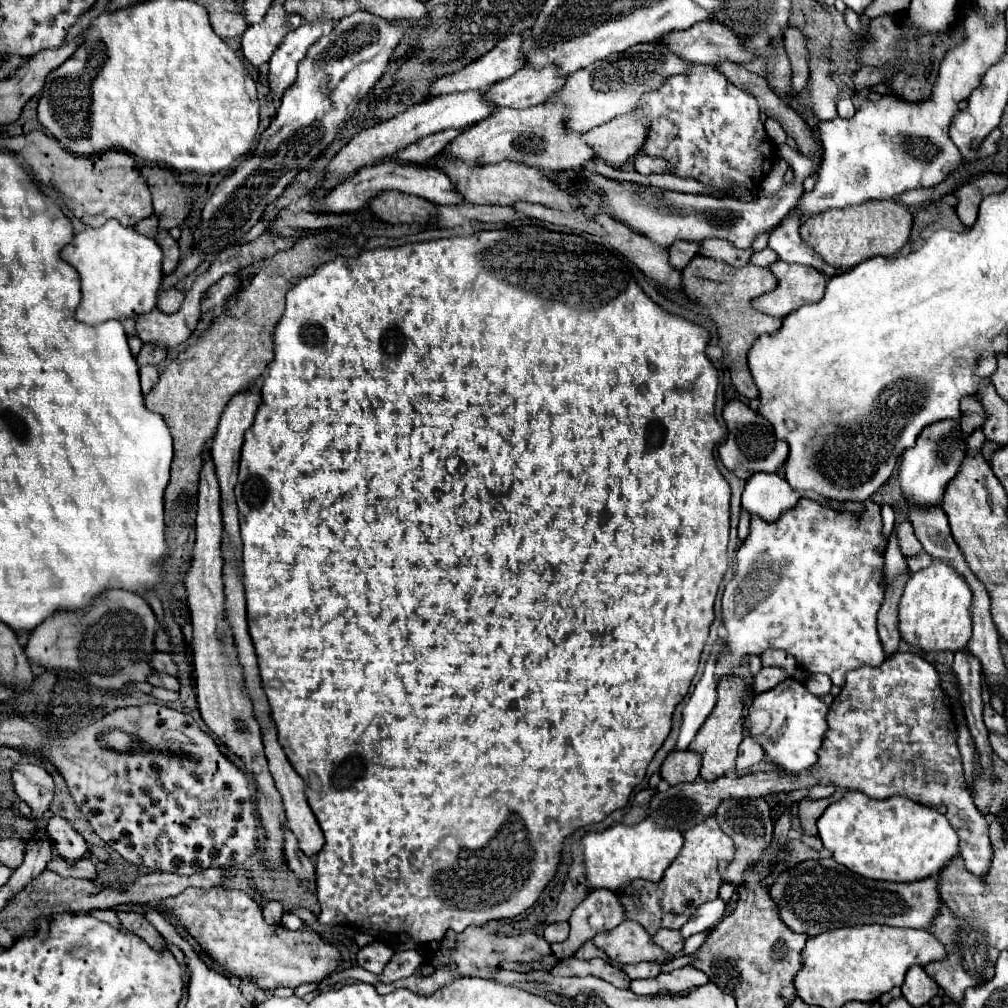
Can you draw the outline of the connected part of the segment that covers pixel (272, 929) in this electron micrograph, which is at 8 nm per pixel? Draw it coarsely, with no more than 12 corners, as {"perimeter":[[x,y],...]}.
{"perimeter":[[243,890],[163,906],[227,974],[273,992],[341,960],[311,928],[267,924]]}

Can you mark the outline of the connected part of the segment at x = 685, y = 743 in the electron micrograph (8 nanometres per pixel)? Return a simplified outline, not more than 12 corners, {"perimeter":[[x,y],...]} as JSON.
{"perimeter":[[711,660],[683,708],[675,750],[687,750],[715,706],[717,680]]}

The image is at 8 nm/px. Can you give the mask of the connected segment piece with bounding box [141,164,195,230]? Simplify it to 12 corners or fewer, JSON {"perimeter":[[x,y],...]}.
{"perimeter":[[143,166],[163,230],[181,226],[195,190],[169,168]]}

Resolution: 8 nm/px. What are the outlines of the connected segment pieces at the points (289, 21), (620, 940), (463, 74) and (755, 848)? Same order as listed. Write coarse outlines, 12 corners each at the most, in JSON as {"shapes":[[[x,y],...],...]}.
{"shapes":[[[271,2],[241,38],[245,58],[265,66],[303,18]],[[635,920],[601,932],[593,944],[611,962],[667,962]],[[521,34],[505,36],[461,72],[435,80],[439,96],[491,88],[527,64]],[[763,798],[727,800],[717,810],[735,858],[723,882],[741,886],[773,836]]]}

